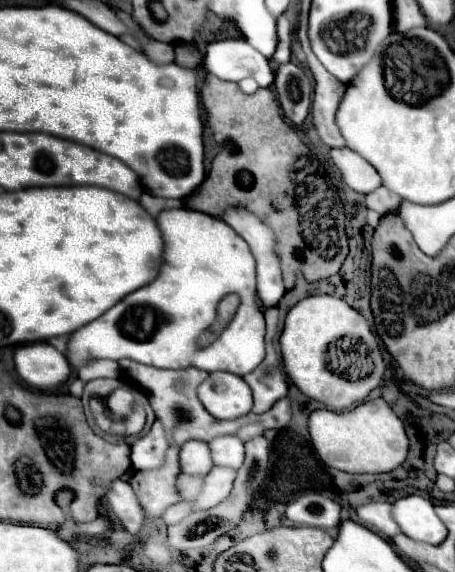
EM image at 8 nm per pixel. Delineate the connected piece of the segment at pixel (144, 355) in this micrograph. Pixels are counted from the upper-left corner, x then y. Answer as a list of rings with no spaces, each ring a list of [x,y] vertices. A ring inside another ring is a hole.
[[[177,208],[177,210],[163,210],[157,216],[157,226],[163,234],[163,266],[159,268],[159,278],[155,282],[149,282],[147,286],[127,294],[121,302],[117,302],[107,314],[99,316],[95,322],[89,322],[87,326],[75,330],[69,336],[67,342],[67,362],[71,368],[83,366],[83,362],[91,362],[91,358],[107,358],[107,360],[121,360],[131,358],[135,362],[143,362],[147,366],[155,368],[169,368],[169,370],[181,370],[187,366],[195,366],[199,370],[207,372],[231,372],[245,376],[259,362],[265,358],[265,320],[263,312],[255,302],[255,258],[251,256],[247,242],[235,234],[231,226],[227,226],[221,218],[195,212],[189,208]],[[227,294],[237,294],[241,304],[231,318],[229,326],[223,328],[217,340],[209,346],[201,346],[199,338],[201,334],[215,322],[217,318],[217,306]]]

